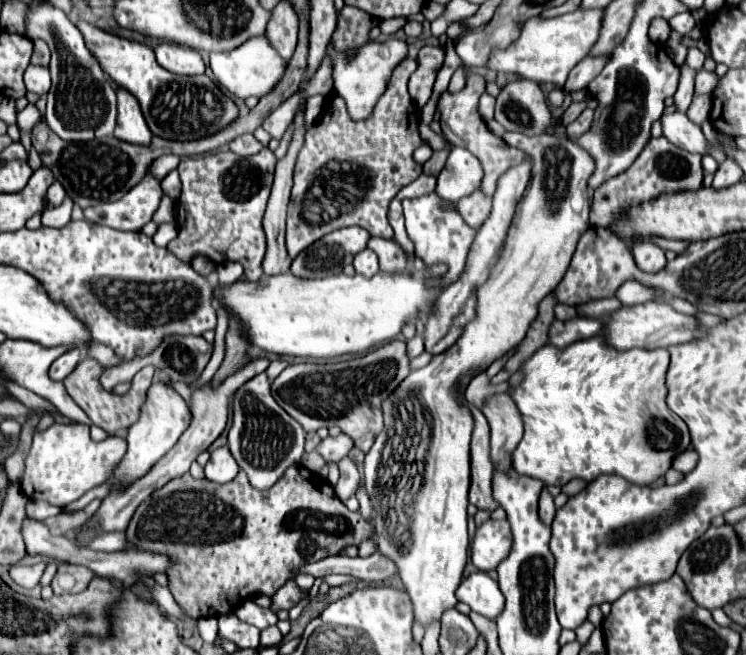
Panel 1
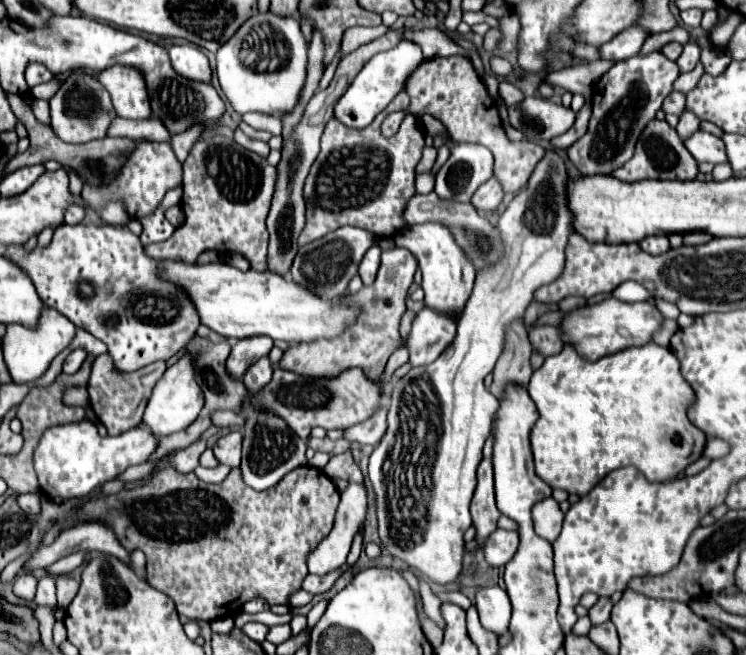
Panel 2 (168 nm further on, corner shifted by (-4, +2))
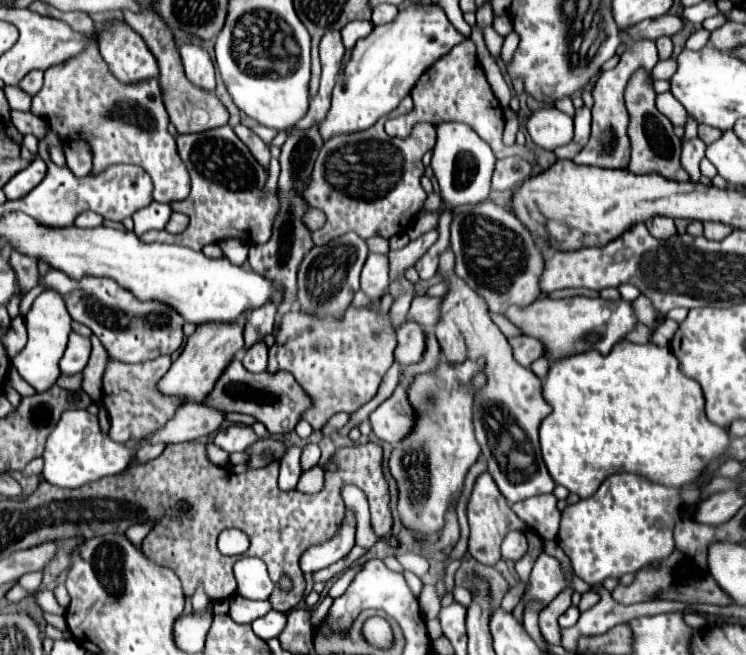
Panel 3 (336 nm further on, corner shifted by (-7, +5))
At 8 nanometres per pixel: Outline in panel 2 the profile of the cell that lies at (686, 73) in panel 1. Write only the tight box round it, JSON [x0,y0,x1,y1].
[676,108,700,140]

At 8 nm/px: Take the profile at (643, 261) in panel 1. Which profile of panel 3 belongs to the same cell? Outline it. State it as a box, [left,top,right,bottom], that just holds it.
[645,215,677,239]

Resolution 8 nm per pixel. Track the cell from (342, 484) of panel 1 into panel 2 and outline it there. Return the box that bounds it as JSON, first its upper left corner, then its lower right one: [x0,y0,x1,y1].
[308,482,366,576]

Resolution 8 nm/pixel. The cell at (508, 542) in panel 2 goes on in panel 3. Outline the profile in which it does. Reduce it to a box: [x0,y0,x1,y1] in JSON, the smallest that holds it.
[501,531,529,561]

